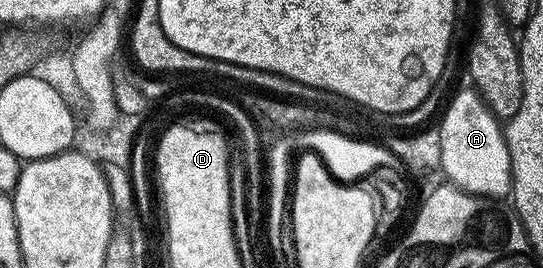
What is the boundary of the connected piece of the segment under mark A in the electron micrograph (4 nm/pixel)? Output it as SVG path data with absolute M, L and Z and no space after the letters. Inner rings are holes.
M467 86L451 100L442 113L443 121L437 125L441 138L441 162L439 168L446 179L463 192L474 196L495 198L507 191L509 150L504 125L487 109L474 87Z

